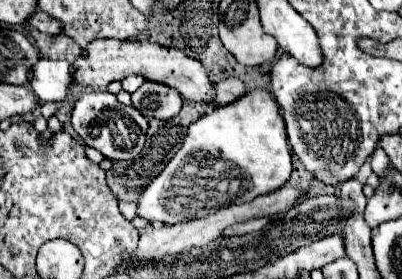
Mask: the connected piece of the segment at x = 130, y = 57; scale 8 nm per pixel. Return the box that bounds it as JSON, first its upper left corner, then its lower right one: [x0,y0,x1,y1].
[71,40,215,104]

